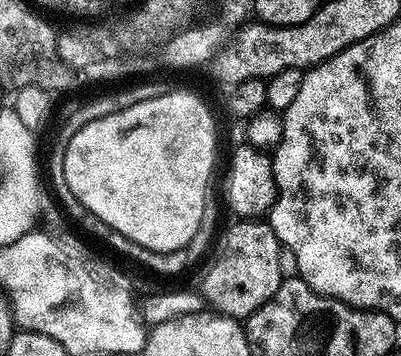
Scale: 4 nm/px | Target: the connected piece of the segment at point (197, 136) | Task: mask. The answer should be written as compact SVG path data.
M169 90L160 97L150 98L130 106L126 110L118 110L106 118L98 118L90 122L90 126L82 126L70 142L63 145L64 151L64 178L62 184L73 192L74 196L85 207L90 215L97 216L106 226L112 228L120 235L124 235L130 242L136 242L139 246L144 246L152 251L176 251L179 248L187 249L191 240L200 232L200 227L204 224L204 211L208 208L208 187L212 184L212 171L216 168L216 125L217 117L208 117L208 112L204 111L198 103L200 96L196 92L175 92Z

